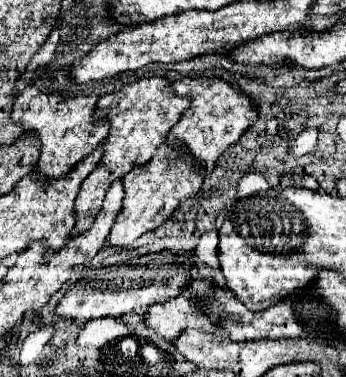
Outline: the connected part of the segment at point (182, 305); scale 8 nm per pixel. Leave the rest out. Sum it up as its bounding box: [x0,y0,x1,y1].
[144,295,218,341]

